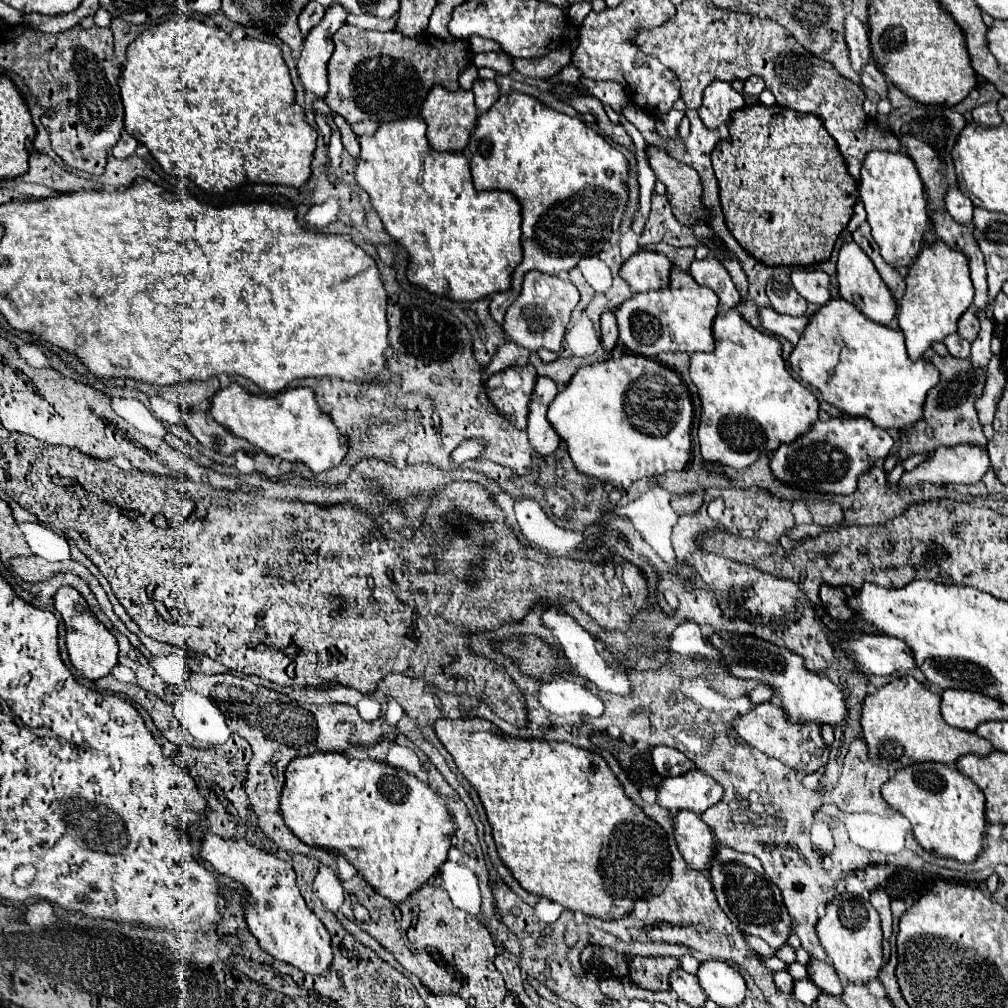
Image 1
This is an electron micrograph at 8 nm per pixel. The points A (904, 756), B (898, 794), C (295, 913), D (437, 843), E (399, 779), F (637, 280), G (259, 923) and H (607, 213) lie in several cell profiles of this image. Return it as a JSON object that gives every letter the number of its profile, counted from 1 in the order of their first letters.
{"A":1,"B":2,"C":3,"D":4,"E":4,"F":5,"G":3,"H":6}

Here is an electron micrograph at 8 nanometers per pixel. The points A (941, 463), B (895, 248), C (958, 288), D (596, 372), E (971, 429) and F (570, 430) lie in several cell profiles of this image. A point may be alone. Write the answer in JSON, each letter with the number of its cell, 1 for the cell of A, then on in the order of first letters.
{"A":1,"B":2,"C":3,"D":4,"E":5,"F":4}

